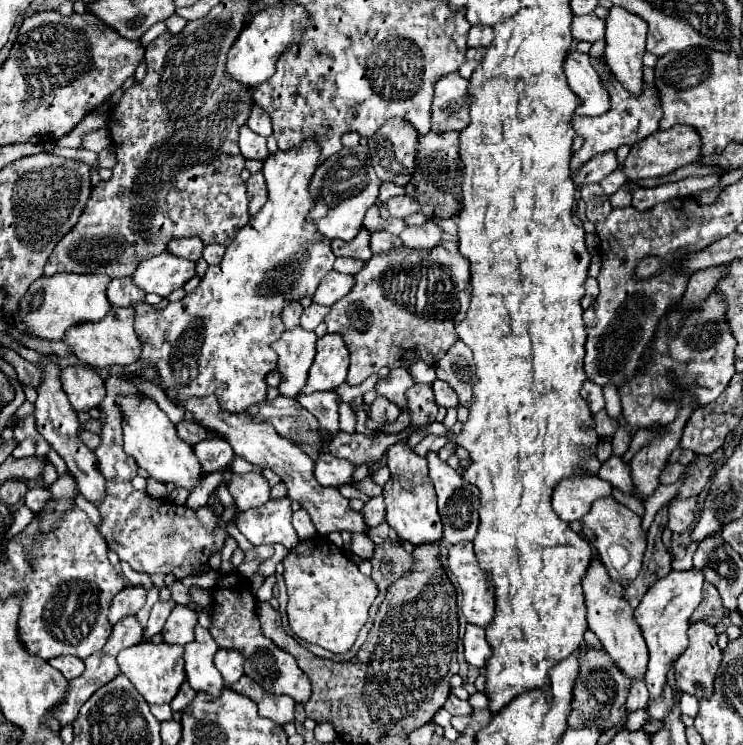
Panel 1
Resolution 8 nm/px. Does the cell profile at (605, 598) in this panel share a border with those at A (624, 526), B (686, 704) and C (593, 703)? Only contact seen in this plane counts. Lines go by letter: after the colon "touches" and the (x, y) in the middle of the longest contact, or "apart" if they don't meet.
A: touches (608, 573)
B: apart
C: touches (616, 665)

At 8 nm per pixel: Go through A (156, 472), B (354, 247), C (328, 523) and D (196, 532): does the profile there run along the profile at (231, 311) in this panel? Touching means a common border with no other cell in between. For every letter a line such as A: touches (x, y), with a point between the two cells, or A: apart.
A: touches (123, 422)
B: touches (331, 250)
C: touches (217, 401)
D: touches (118, 481)

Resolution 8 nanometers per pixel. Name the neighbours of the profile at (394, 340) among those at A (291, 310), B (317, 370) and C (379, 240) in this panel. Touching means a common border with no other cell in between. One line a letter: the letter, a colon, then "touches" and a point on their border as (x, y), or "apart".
A: apart
B: touches (346, 348)
C: touches (388, 250)

